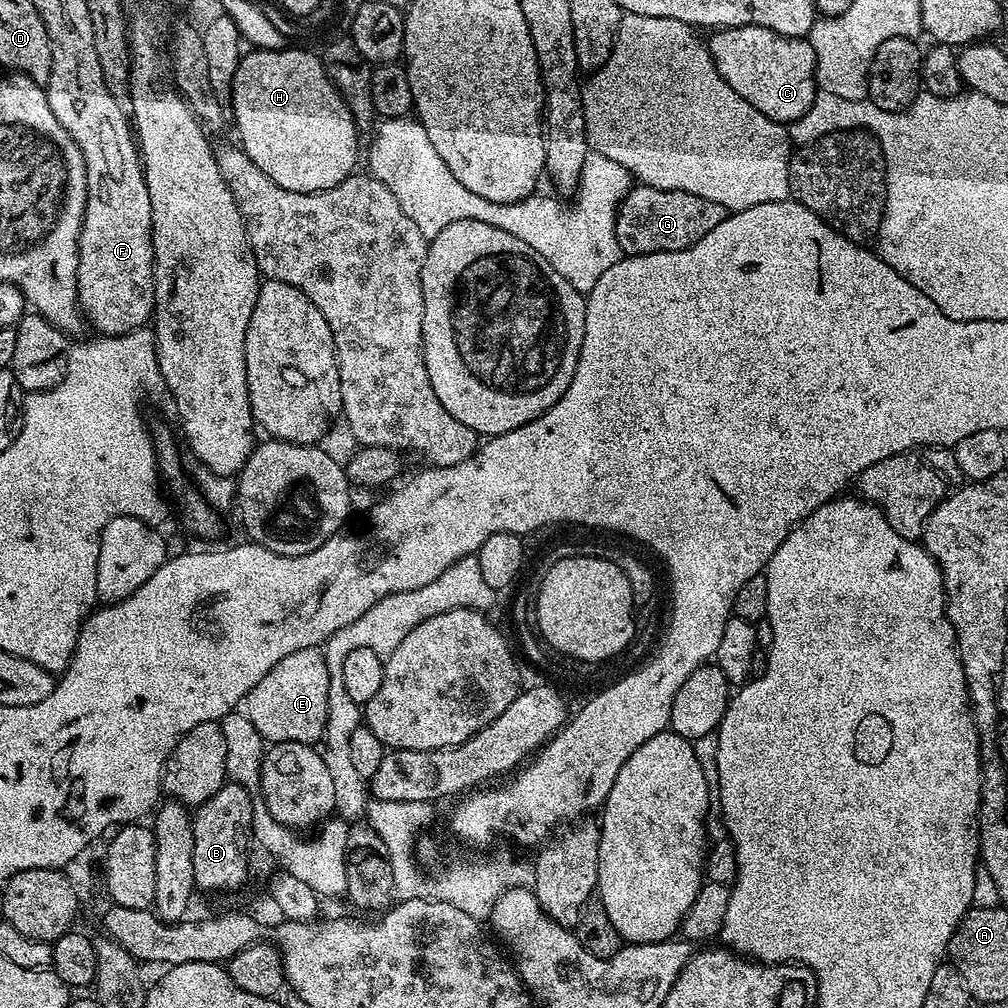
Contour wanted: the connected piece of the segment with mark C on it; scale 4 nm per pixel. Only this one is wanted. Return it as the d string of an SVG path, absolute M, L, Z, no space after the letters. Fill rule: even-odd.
M762 26L721 28L711 33L706 43L718 74L754 110L766 114L774 122L788 126L800 119L810 109L818 91L816 83L815 54L807 39L798 36L774 34Z

